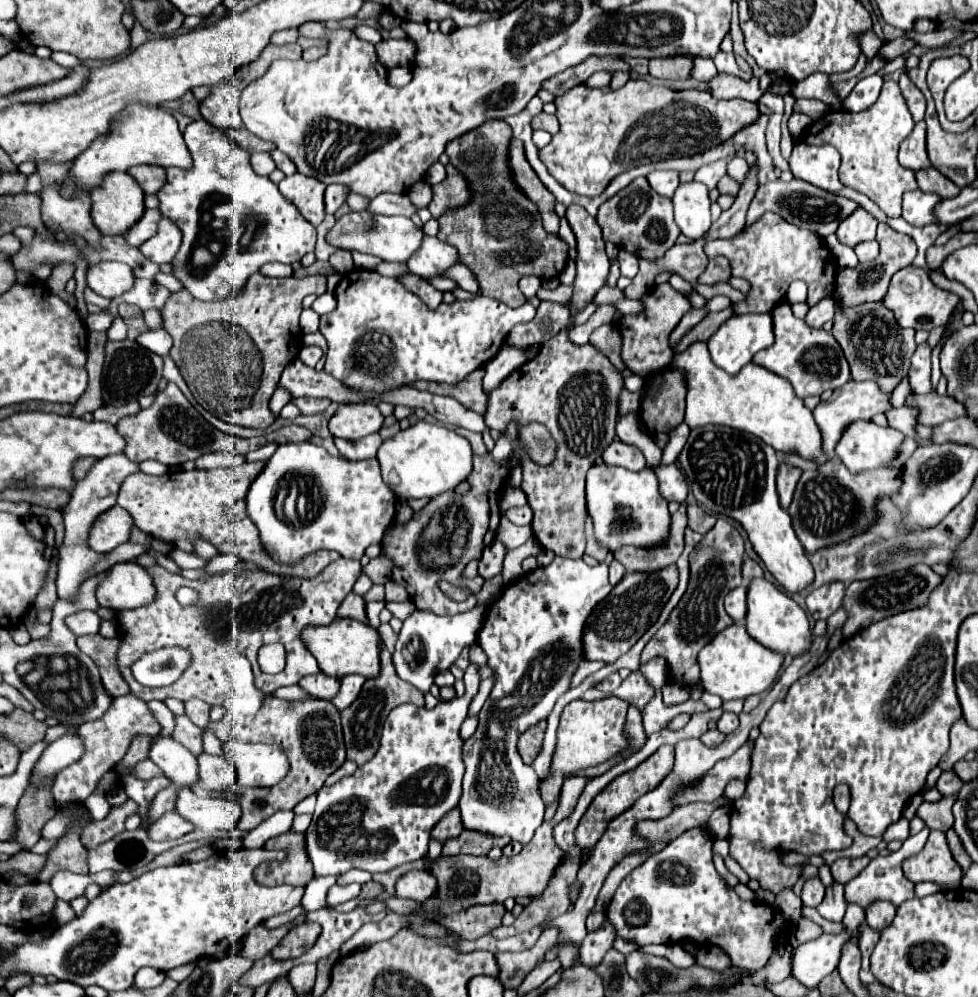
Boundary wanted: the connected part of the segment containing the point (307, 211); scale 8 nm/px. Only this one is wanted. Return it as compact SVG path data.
M295 173L291 177L285 177L279 183L279 191L287 201L291 201L297 207L297 211L313 227L317 227L323 221L323 217L325 217L325 203L323 203L325 185L321 181Z

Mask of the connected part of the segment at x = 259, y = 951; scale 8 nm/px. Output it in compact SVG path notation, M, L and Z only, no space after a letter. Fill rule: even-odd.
M295 923L277 927L277 929L267 929L267 927L263 927L263 925L259 925L257 929L251 929L251 931L247 933L247 937L243 939L241 955L243 955L243 957L249 957L249 959L253 959L253 961L269 955L271 949L273 949L293 927L295 927Z

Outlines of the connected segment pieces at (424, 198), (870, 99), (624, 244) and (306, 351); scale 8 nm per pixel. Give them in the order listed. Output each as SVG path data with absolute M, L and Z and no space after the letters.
M417 181L417 185L413 185L413 187L409 189L409 197L411 197L413 205L417 205L417 209L427 207L429 201L433 199L431 183L429 183L429 181Z
M869 75L865 79L861 79L849 97L843 99L843 109L845 111L851 111L851 113L859 113L863 109L869 109L877 97L879 97L879 91L881 91L881 85L883 85L883 77L881 75Z
M637 177L631 185L621 189L621 193L613 195L599 207L597 223L603 231L605 241L613 241L619 249L635 253L641 259L661 259L677 241L679 229L673 221L673 203L669 197L661 197L655 193L645 177Z
M307 345L307 347L303 347L303 349L299 351L301 361L303 361L305 365L309 365L309 367L315 367L315 363L321 359L321 355L323 355L323 351L321 351L317 345Z

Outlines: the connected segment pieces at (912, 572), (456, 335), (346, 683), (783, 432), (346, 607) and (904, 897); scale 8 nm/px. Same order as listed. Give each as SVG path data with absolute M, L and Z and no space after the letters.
M913 565L909 569L891 573L887 577L877 577L877 579L869 579L869 581L853 581L845 589L845 601L841 605L845 611L849 611L849 617L847 617L845 625L843 625L845 639L857 635L859 629L865 629L865 627L869 627L875 621L881 621L881 619L897 615L901 611L925 605L927 599L929 599L929 593L941 583L941 579L943 577L933 573L931 567Z
M353 269L341 275L335 299L335 311L323 315L319 327L329 343L325 371L349 387L377 393L417 379L459 383L493 357L493 343L497 355L507 333L517 323L535 317L535 307L529 301L513 309L485 295L455 301L453 305L443 303L433 311L397 279L367 269Z
M345 675L345 677L341 677L341 689L339 689L339 693L331 699L331 703L333 703L337 709L345 709L347 705L351 705L351 703L355 701L355 697L359 695L363 683L365 683L365 679L363 679L361 675Z
M693 343L687 351L673 357L671 365L685 371L687 383L687 413L685 423L695 429L701 425L717 423L727 425L737 431L753 433L771 445L777 453L791 453L793 449L803 459L813 459L819 465L827 461L825 451L821 449L821 433L813 419L813 413L795 397L789 381L783 377L759 367L755 363L745 365L741 373L729 375L721 371L709 357L707 343Z
M351 591L349 597L345 597L345 601L341 603L341 609L339 609L337 617L351 617L351 619L357 619L361 623L369 623L367 615L365 615L365 601L363 601L363 597Z
M925 827L925 829L919 831L917 835L911 835L911 837L903 843L903 847L901 847L899 851L895 851L895 853L891 853L891 855L887 855L887 857L877 855L875 859L871 859L871 863L867 865L867 869L861 871L853 881L847 883L847 887L845 887L845 901L847 901L847 903L855 903L855 905L859 905L861 909L867 909L867 907L873 905L875 901L889 901L889 903L893 903L895 907L899 907L901 903L913 899L913 897L915 897L915 891L913 891L915 885L903 875L901 863L903 863L907 857L911 857L911 855L915 855L915 853L921 851L921 847L923 847L925 841L927 841L927 835L929 835L929 827Z

